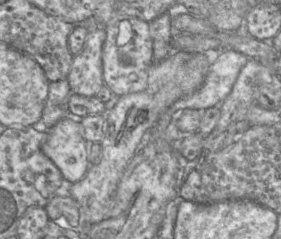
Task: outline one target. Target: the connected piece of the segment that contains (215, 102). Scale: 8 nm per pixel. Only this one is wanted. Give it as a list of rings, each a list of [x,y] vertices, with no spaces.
[[[234,49],[221,50],[210,64],[201,87],[193,94],[177,100],[165,109],[151,127],[151,136],[165,138],[166,130],[176,111],[185,108],[206,110],[210,107],[220,106],[231,92],[241,69],[248,60],[246,55]]]

